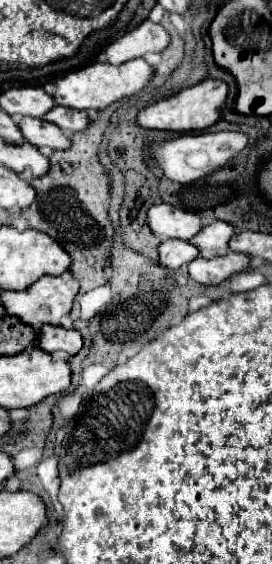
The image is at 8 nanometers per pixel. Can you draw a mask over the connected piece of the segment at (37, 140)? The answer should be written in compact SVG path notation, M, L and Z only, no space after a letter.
M21 117L17 119L17 127L21 129L21 135L25 141L29 141L35 147L51 147L51 149L67 149L69 147L69 135L65 135L57 125L37 119L37 117Z

